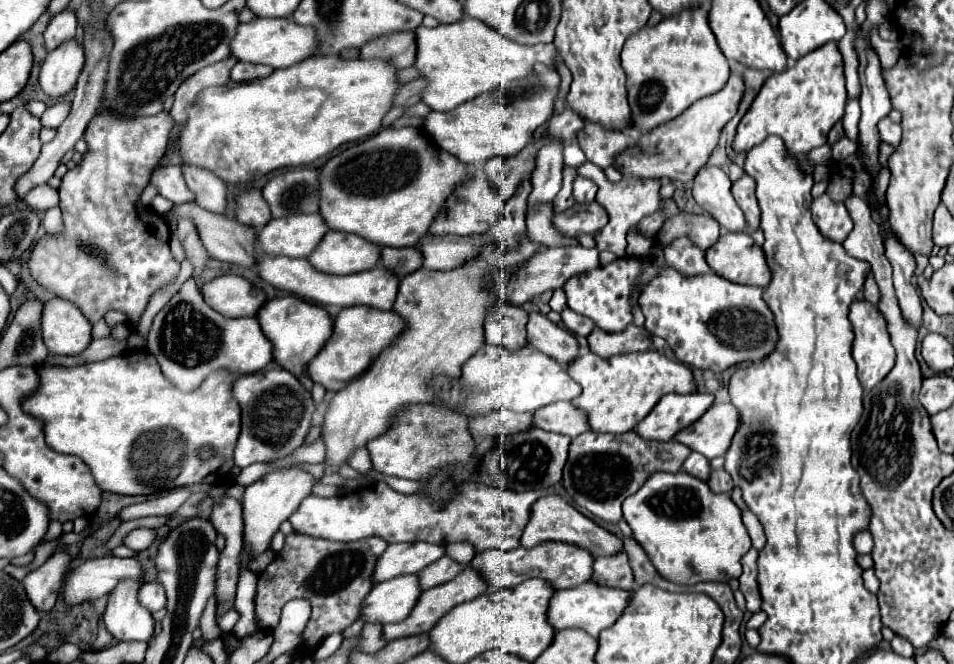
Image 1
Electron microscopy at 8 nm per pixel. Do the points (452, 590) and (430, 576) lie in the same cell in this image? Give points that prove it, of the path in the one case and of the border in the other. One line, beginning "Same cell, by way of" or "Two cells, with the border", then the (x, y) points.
Two cells, with the border (422, 590), (431, 589), (431, 587), (452, 581), (469, 565)

